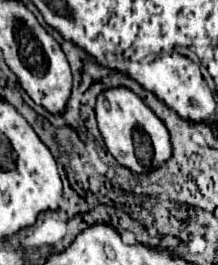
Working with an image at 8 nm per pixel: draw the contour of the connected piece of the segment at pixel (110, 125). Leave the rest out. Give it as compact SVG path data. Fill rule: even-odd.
M113 88L109 92L101 92L101 96L97 98L95 112L97 112L97 122L99 122L99 132L103 136L103 142L119 166L123 166L135 174L143 174L143 166L139 164L139 160L135 156L135 142L133 142L133 136L137 130L145 132L149 136L149 140L153 142L153 150L155 150L153 152L153 164L155 164L155 168L163 166L171 158L173 146L171 146L169 132L167 132L165 124L151 112L151 108L147 108L143 104L143 100L139 96L135 96L127 88Z

